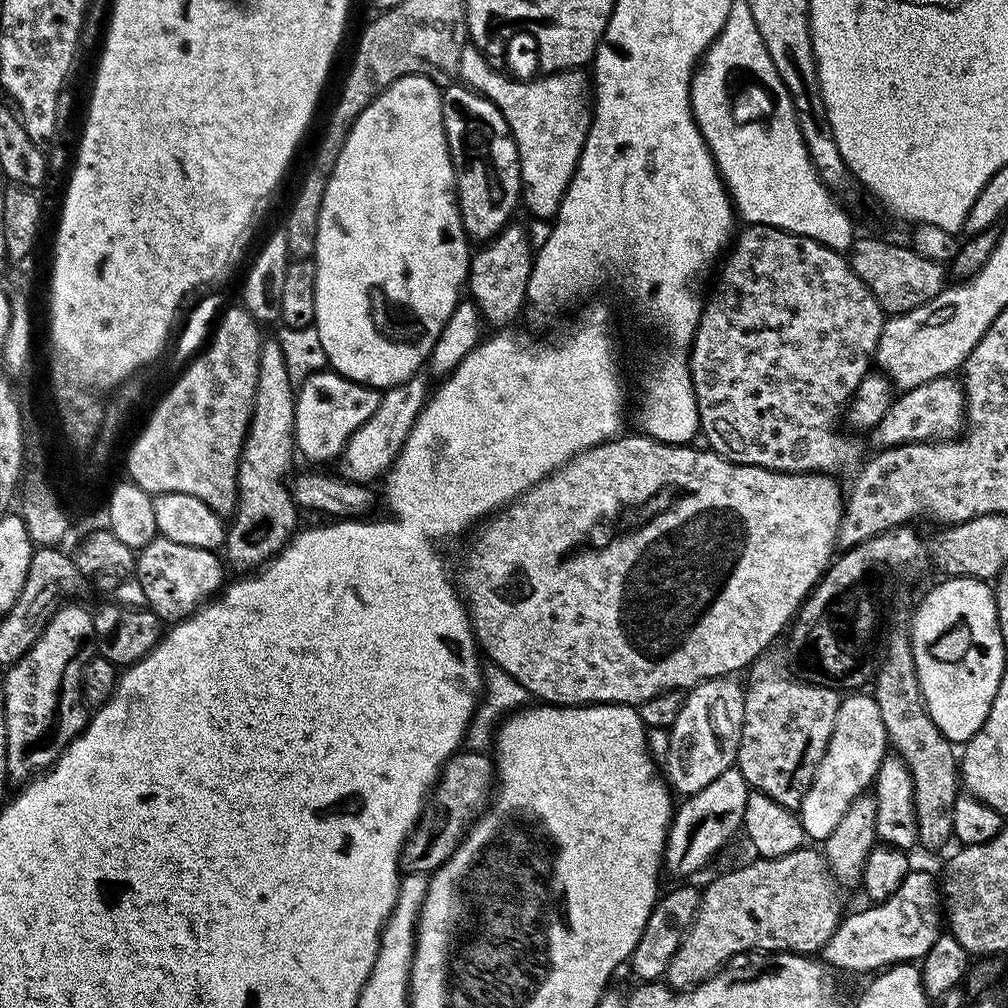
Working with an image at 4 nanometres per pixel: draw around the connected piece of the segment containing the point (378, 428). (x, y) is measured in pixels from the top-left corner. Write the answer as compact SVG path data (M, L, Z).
M424 370L415 372L406 383L395 384L381 395L378 410L374 410L372 417L345 439L348 441L340 456L339 475L346 480L355 480L357 484L367 485L372 482L368 480L379 481L387 473L430 395L426 373Z

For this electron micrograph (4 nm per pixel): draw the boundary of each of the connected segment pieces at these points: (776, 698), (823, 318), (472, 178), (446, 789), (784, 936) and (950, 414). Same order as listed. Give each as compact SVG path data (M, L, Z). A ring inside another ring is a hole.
M767 658L752 661L747 673L748 684L746 680L744 688L742 738L738 742L734 767L740 771L749 789L764 792L770 798L774 798L774 802L798 810L806 798L806 790L810 790L814 782L818 762L822 762L822 754L826 754L826 746L834 730L834 718L838 714L842 696L835 687L809 684L807 680L797 678L790 674L787 667L785 668L778 661Z
M748 224L742 228L744 229L741 232L739 229L727 253L728 261L716 280L716 289L713 292L711 289L707 297L704 312L700 316L700 325L688 353L688 369L692 375L692 385L698 402L700 432L708 439L707 447L711 451L735 464L758 466L775 472L839 473L839 468L852 460L852 444L842 433L836 432L836 419L839 416L841 419L858 382L862 382L862 378L870 371L884 329L886 314L878 306L874 294L870 294L866 282L862 282L862 278L854 274L854 270L841 253L819 244L810 237L784 232L783 229L774 226Z
M453 82L441 91L442 122L448 143L448 153L452 166L456 169L456 199L460 205L460 217L464 223L464 231L476 242L487 242L495 238L513 219L516 204L522 200L522 185L520 182L520 155L512 132L508 129L506 118L494 102L490 102L482 94L469 88L463 82Z
M465 750L454 753L444 764L440 771L440 778L436 781L427 801L426 807L412 829L412 835L404 844L400 852L400 866L405 873L426 872L433 873L441 868L454 854L454 850L460 845L464 833L472 827L477 816L484 811L490 800L490 793L494 788L494 760L491 755L483 752L467 752Z
M805 846L786 854L782 858L753 859L753 864L744 864L733 872L724 872L717 880L703 885L700 894L700 905L696 917L692 919L690 934L678 946L666 980L673 989L687 990L695 988L703 980L709 980L719 972L729 960L741 956L744 952L799 952L816 954L827 945L842 919L840 912L840 892L828 864L824 861L823 851Z
M939 376L922 386L914 386L901 391L886 410L886 418L872 429L870 439L877 449L894 448L898 444L918 444L939 442L952 438L963 429L966 423L964 411L964 390L959 379L952 376Z

